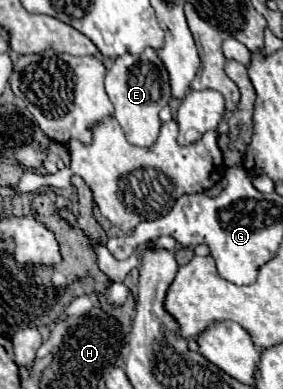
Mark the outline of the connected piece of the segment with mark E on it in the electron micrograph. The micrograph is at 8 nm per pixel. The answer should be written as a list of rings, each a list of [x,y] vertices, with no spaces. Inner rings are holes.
[[[146,48],[142,54],[118,56],[106,72],[106,94],[114,104],[114,118],[122,126],[126,138],[134,146],[152,146],[160,132],[160,110],[170,102],[170,78],[156,50]]]

